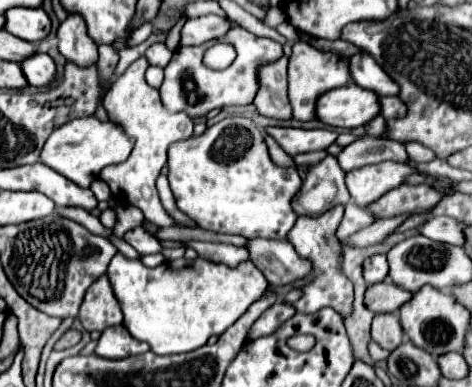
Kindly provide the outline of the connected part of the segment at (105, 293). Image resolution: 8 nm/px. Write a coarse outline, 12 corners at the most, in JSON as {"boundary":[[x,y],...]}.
{"boundary":[[107,275],[85,293],[79,319],[87,331],[123,323]]}

